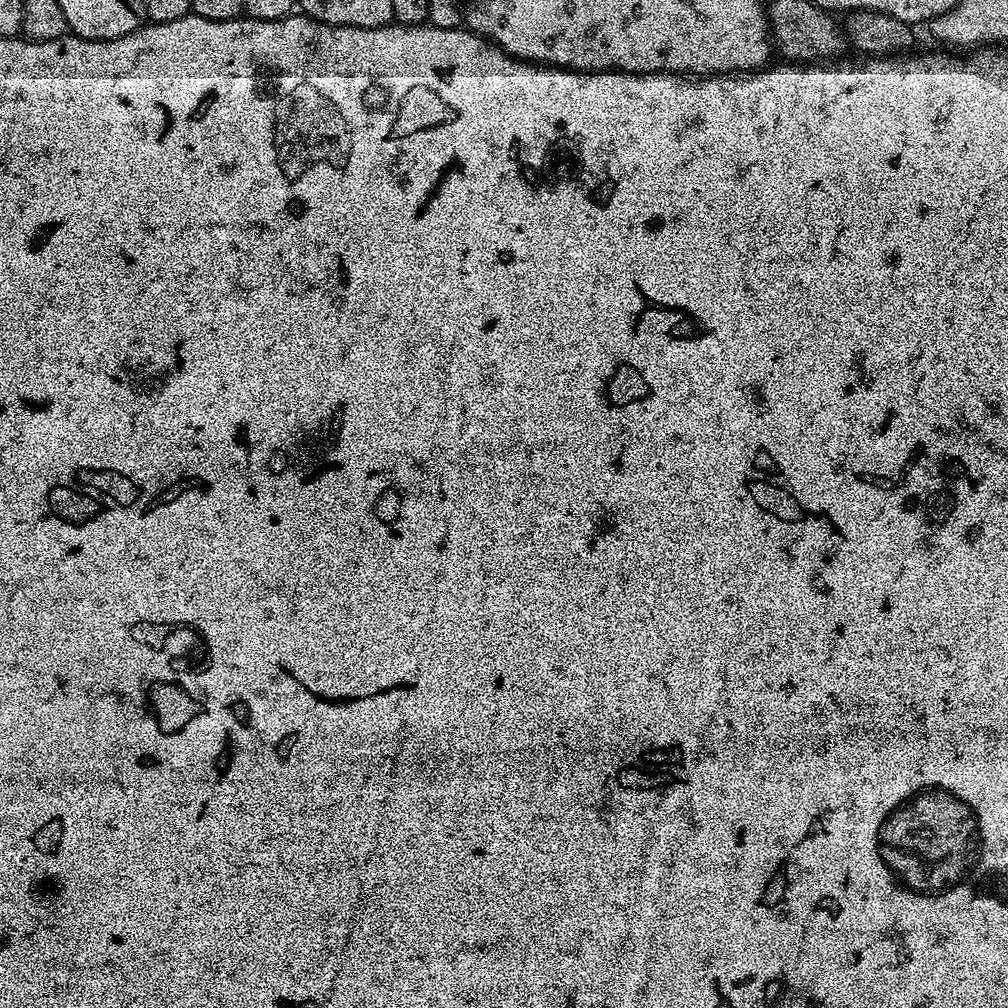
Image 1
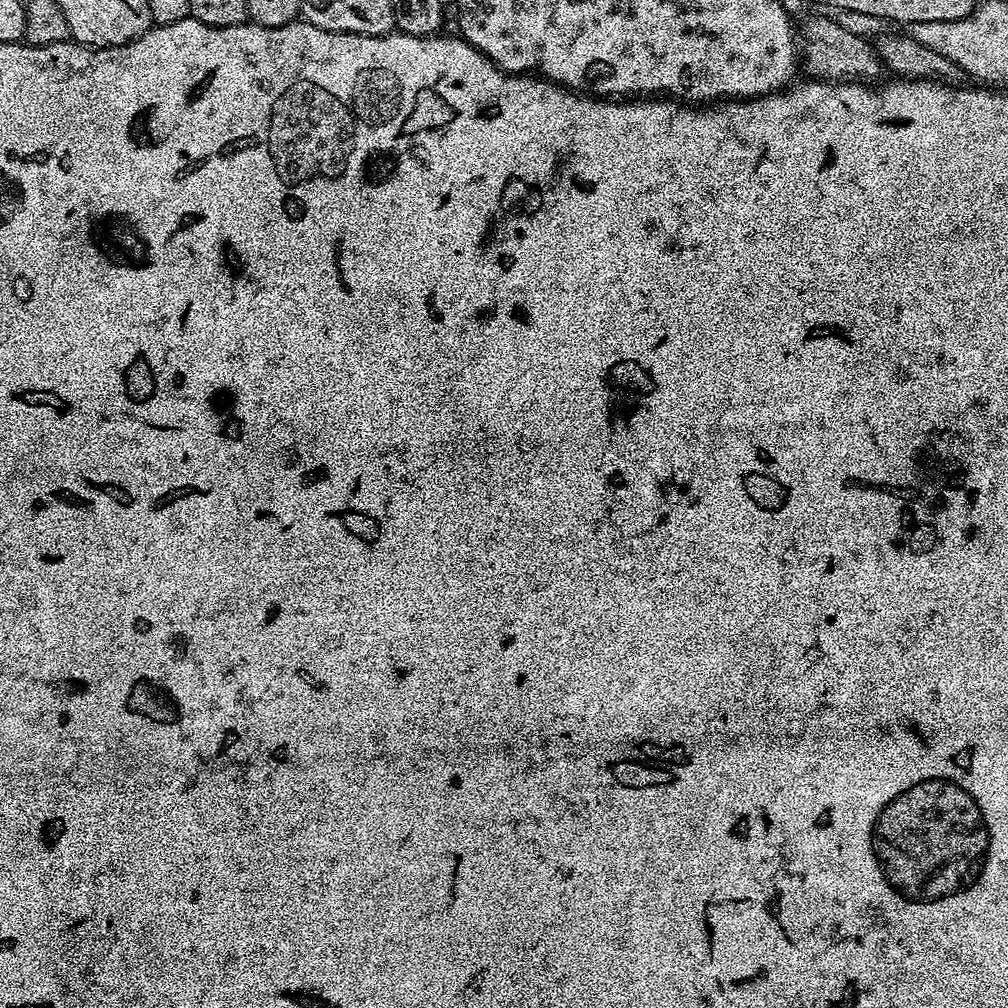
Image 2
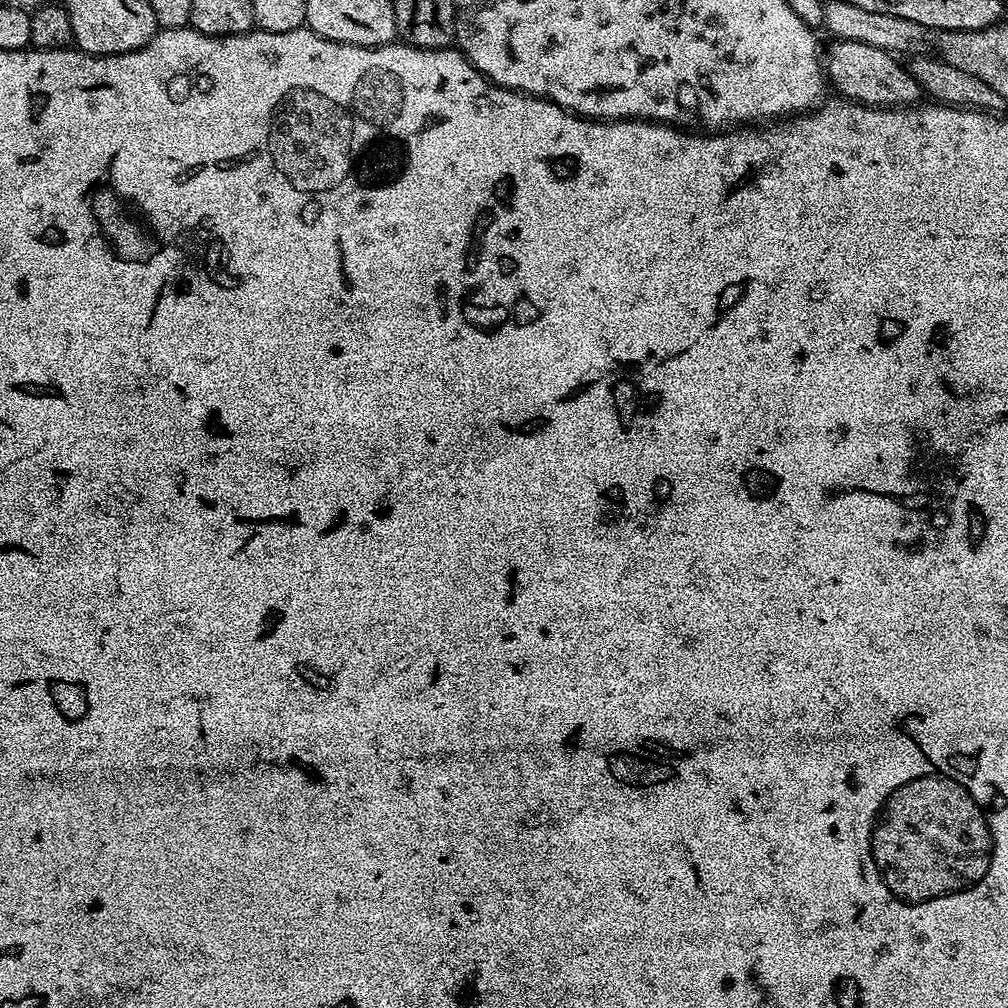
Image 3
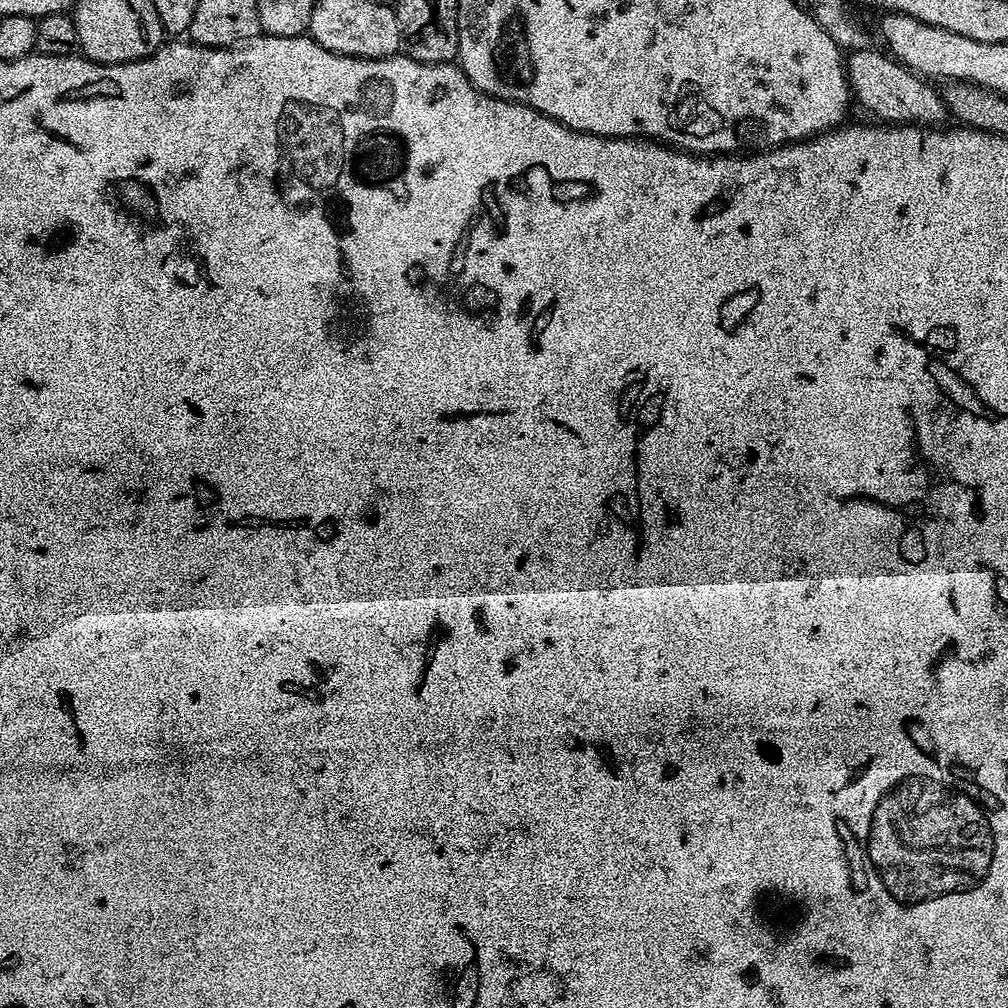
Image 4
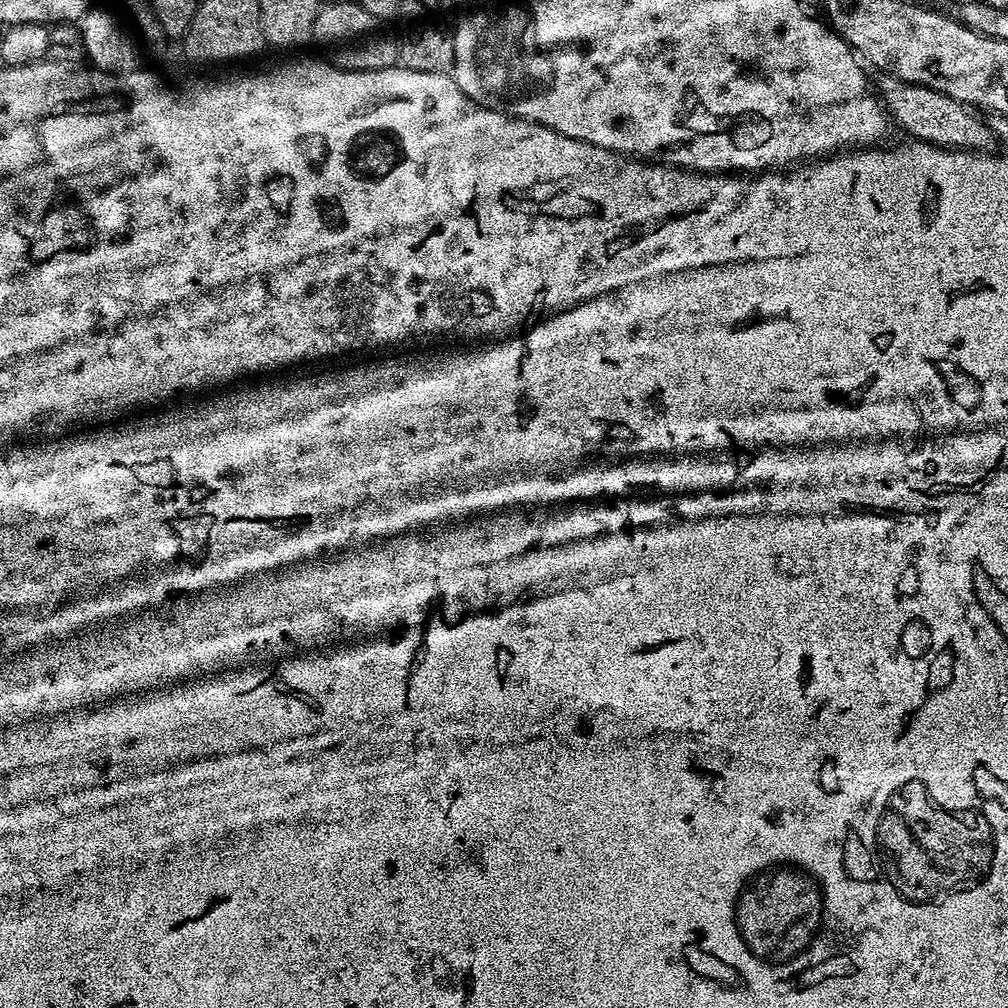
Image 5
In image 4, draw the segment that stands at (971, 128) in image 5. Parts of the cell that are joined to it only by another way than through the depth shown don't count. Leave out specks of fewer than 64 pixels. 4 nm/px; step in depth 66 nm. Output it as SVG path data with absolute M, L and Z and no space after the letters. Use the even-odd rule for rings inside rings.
M867 46L860 51L853 51L846 60L848 87L855 103L857 100L866 111L873 112L877 121L887 122L892 126L940 126L949 119L944 99L925 77L905 68L891 55L872 50Z

